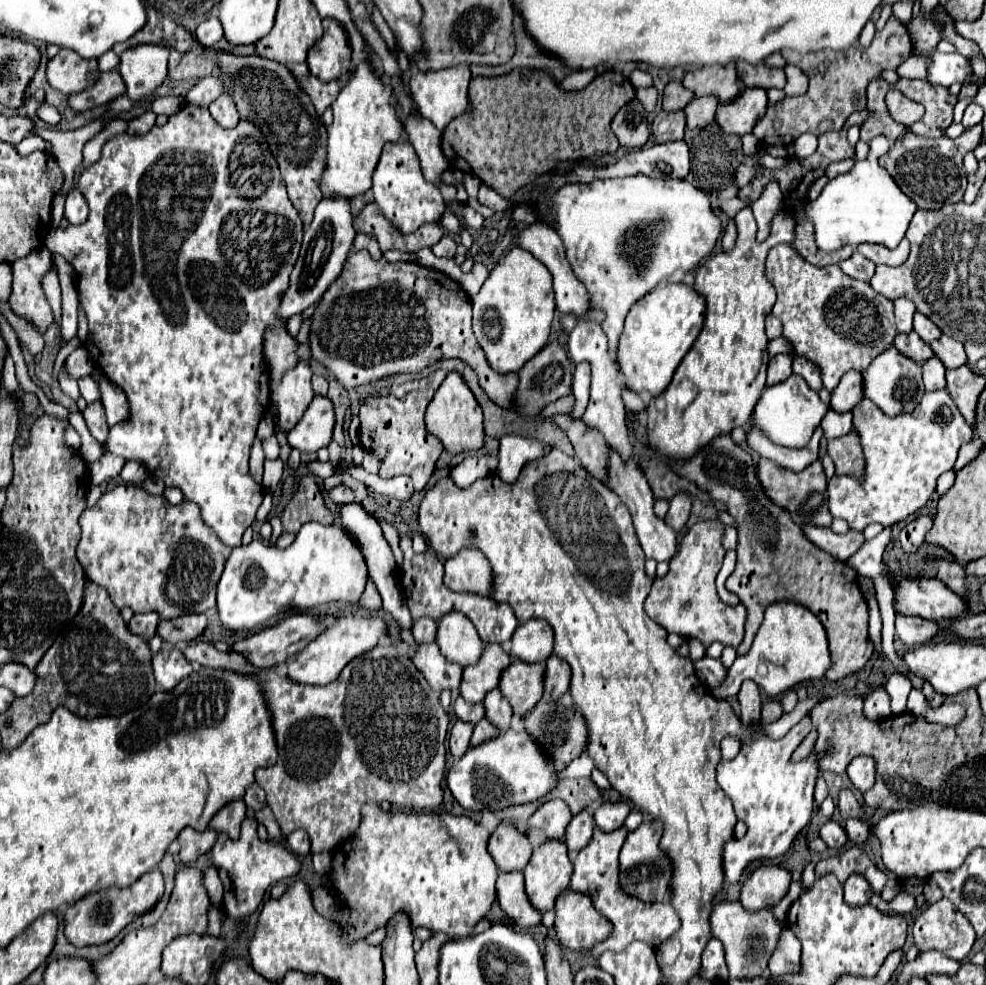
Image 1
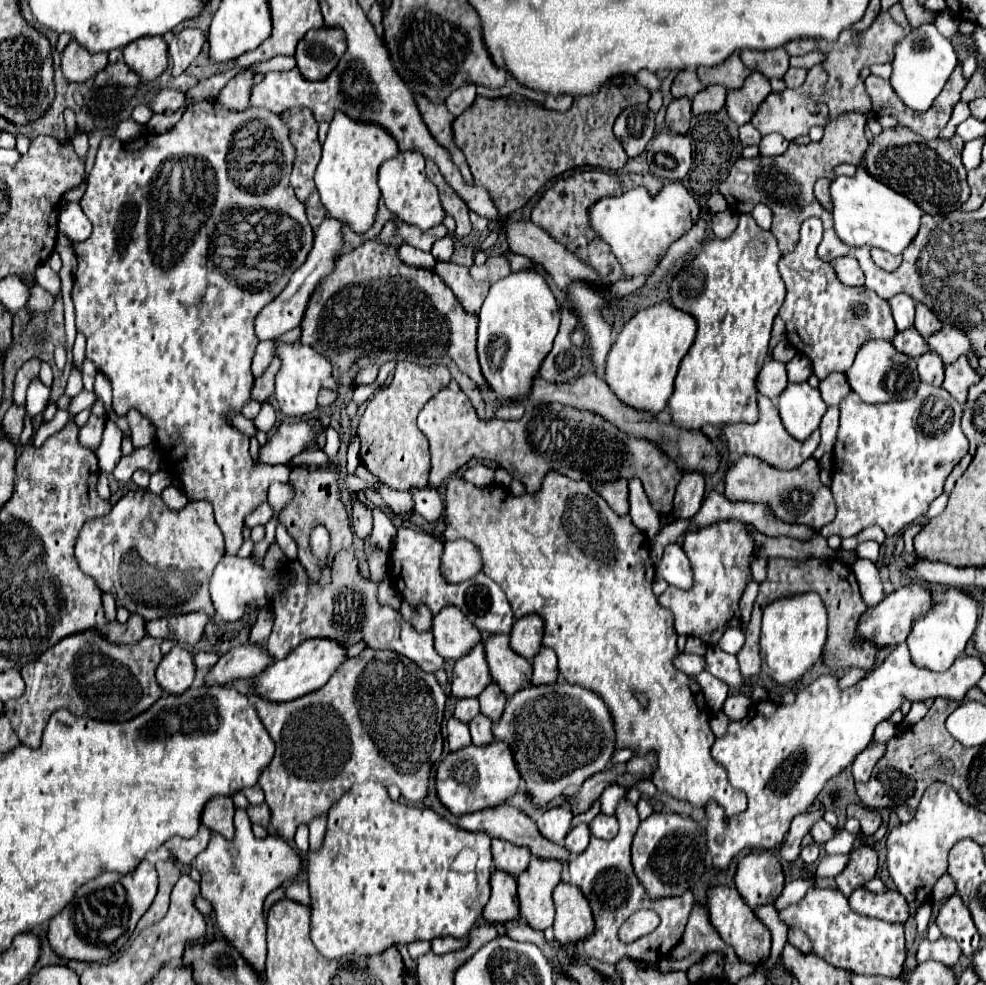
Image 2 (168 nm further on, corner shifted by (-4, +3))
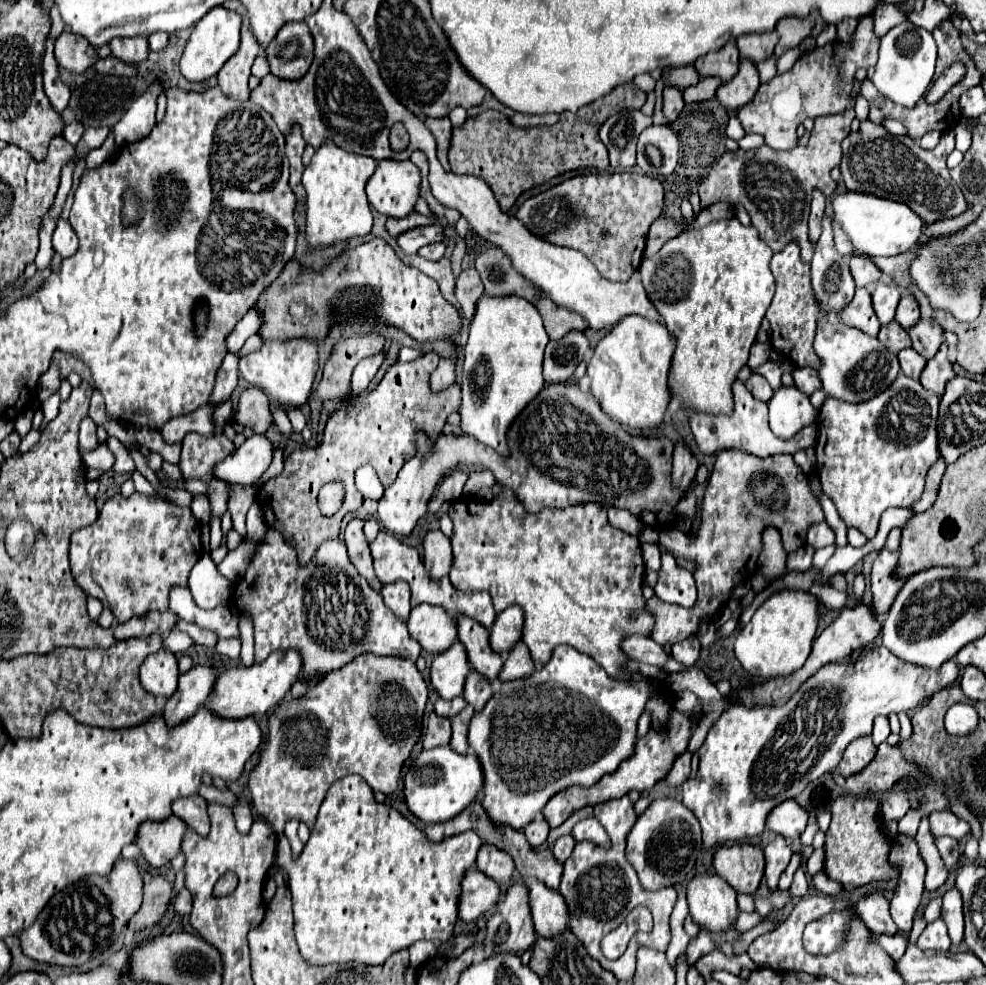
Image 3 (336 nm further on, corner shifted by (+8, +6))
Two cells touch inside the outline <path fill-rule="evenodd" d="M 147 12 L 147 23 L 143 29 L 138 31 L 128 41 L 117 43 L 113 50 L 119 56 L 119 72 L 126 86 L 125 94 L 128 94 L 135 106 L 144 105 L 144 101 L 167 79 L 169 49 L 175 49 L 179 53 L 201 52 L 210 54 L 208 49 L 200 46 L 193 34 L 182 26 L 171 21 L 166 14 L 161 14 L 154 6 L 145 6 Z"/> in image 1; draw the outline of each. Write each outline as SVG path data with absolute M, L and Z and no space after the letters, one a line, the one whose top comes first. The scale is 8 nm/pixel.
M146 5L145 9L147 12L147 23L143 29L138 31L133 37L130 37L128 41L114 45L113 50L118 56L122 55L126 49L143 43L164 45L182 54L197 51L201 52L201 54L210 54L208 49L196 42L189 30L178 26L166 14L159 13L154 9L154 6Z
M143 43L126 49L119 55L119 72L135 106L144 101L167 79L169 48L155 43Z

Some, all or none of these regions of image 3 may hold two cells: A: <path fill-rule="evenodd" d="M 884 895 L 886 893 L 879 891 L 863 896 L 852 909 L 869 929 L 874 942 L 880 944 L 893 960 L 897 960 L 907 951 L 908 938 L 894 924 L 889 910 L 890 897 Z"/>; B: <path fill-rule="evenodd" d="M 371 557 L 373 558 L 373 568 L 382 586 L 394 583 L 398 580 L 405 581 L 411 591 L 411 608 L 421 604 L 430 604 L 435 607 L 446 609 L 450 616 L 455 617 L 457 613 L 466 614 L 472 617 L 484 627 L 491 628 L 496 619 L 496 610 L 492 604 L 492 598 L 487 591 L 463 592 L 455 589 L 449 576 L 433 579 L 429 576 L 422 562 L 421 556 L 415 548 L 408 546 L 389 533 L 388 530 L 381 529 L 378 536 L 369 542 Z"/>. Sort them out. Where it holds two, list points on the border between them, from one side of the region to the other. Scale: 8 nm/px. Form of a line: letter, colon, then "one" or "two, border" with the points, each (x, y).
A: two, border (899, 933), (892, 935), (871, 934)
B: one

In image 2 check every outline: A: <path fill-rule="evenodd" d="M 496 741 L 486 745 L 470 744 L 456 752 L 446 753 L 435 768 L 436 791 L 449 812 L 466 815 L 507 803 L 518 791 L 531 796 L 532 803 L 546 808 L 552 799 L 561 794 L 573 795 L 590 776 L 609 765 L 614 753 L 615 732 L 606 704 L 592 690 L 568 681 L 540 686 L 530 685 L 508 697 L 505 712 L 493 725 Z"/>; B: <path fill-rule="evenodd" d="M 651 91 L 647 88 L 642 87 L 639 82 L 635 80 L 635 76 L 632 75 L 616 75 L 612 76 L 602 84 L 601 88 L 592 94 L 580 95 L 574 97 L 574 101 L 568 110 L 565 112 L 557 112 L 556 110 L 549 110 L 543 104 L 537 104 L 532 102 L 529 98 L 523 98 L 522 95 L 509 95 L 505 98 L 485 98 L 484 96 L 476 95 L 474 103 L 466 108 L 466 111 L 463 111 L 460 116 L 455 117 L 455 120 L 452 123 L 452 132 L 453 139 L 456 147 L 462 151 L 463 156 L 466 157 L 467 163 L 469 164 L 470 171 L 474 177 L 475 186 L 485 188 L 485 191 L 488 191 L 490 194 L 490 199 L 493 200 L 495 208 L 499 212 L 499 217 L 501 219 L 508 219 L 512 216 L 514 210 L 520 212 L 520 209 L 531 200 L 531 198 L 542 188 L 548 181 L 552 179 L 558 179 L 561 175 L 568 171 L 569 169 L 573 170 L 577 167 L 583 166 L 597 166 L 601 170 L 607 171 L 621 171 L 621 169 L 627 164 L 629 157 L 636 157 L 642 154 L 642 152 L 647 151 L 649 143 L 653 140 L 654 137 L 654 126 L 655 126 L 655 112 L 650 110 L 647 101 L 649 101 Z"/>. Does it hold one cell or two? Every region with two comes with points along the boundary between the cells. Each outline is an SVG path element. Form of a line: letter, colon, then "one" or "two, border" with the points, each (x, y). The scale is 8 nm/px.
A: two, border (496, 741), (504, 740), (513, 751), (522, 779), (520, 790)
B: two, border (646, 102), (640, 101), (627, 106), (615, 118), (612, 126), (615, 137), (628, 157)

